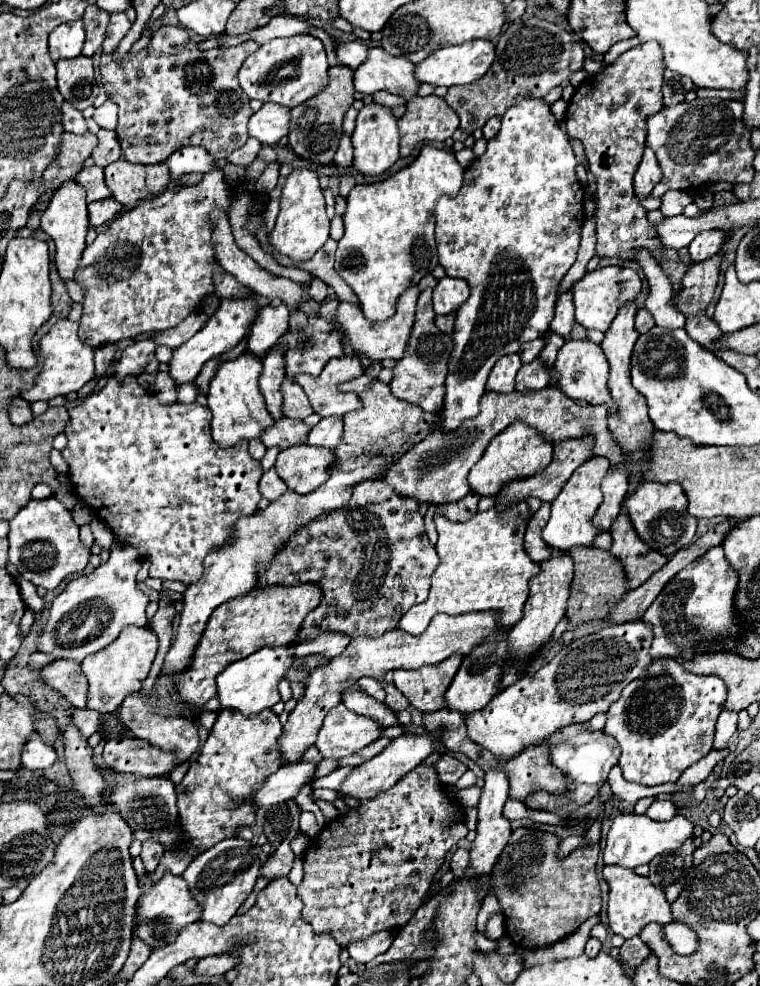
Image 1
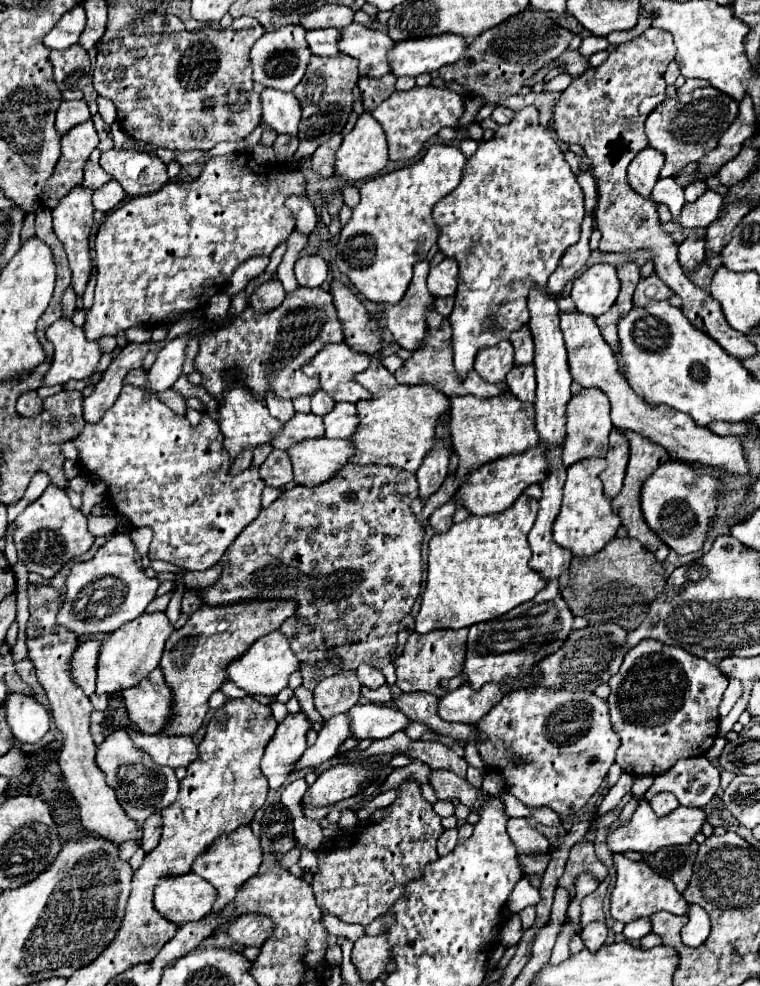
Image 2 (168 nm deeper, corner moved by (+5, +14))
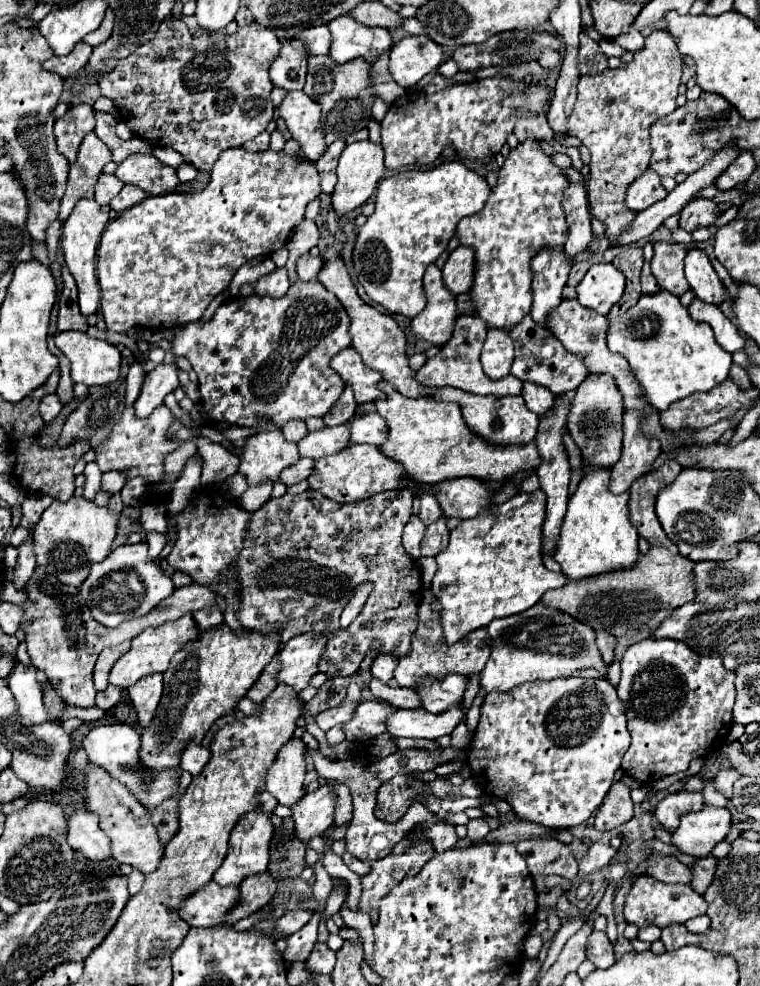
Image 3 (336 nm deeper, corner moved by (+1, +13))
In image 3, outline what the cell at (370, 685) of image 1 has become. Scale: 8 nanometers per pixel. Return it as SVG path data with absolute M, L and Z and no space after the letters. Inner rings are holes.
M382 653L382 655L378 655L378 657L374 659L370 673L372 673L374 677L378 677L380 681L388 683L388 681L394 677L396 661L398 661L398 657L394 657L394 655L390 655L390 653Z

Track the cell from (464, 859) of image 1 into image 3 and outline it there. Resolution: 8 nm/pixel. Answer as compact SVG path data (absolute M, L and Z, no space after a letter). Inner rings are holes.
M472 819L472 821L468 823L468 839L480 841L480 839L484 839L488 833L490 833L490 825L488 825L486 819Z

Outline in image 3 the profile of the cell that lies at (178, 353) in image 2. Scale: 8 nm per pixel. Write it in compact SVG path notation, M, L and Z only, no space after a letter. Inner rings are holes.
M156 365L152 367L152 371L146 373L140 397L134 403L136 409L136 417L148 417L148 413L152 413L156 407L160 407L164 403L164 397L174 391L180 385L178 381L178 369L176 365Z

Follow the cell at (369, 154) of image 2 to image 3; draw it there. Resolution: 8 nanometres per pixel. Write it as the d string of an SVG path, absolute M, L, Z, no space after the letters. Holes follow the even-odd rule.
M358 141L358 143L348 145L340 155L338 183L336 183L334 193L332 193L332 209L334 209L336 217L342 219L348 213L352 213L354 209L362 207L370 199L370 195L374 193L378 183L382 181L384 173L386 173L384 153L382 153L380 145L374 145L372 141Z

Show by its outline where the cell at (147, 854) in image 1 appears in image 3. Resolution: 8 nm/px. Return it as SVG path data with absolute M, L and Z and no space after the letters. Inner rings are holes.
M170 797L168 801L164 801L164 805L158 805L152 811L152 821L158 829L158 837L160 841L166 845L172 841L172 837L178 831L178 799Z

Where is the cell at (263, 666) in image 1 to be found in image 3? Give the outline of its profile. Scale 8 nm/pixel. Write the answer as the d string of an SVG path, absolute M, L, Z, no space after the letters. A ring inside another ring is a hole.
M304 633L290 639L278 653L282 667L278 673L278 681L290 685L296 691L306 689L310 679L318 673L318 663L324 655L326 643L326 633Z

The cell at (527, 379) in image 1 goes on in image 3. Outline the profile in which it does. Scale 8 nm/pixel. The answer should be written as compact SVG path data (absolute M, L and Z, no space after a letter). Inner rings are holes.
M524 383L522 397L524 397L528 409L536 415L546 413L554 403L554 395L548 393L548 389L544 389L542 385L532 385L532 383Z

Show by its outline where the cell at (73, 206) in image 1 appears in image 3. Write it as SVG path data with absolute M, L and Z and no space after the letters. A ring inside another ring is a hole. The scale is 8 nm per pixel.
M82 199L76 203L72 215L64 223L62 247L64 247L64 255L66 255L66 265L78 285L78 305L80 305L80 313L84 317L94 315L100 305L100 289L98 289L98 277L96 277L96 249L98 249L100 237L106 229L106 223L110 221L108 213L110 213L110 207L98 205L94 199Z

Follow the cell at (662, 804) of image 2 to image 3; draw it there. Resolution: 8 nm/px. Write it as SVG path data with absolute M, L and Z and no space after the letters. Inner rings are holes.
M678 791L678 793L670 793L666 795L654 809L654 819L658 821L658 825L666 831L674 831L680 823L680 817L690 813L690 811L700 811L704 809L704 797L700 791Z

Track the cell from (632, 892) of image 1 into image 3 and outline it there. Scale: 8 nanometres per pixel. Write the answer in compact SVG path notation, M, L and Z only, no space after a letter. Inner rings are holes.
M642 875L636 877L628 897L626 897L626 907L624 907L624 917L628 923L636 927L648 927L656 925L660 929L674 925L674 923L686 923L692 917L706 915L706 901L700 893L696 893L690 885L666 885L654 877Z

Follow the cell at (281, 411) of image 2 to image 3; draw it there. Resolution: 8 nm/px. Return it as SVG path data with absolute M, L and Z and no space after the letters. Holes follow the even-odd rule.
M290 421L290 425L284 427L284 437L286 441L292 441L292 443L298 443L300 439L304 439L304 433L308 433L304 421Z

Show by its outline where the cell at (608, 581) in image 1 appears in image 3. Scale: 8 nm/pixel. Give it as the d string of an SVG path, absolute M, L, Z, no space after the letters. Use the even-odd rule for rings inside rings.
M650 547L648 555L640 555L636 569L630 573L608 573L608 577L592 577L592 581L568 581L562 589L552 589L540 599L542 605L568 613L588 623L592 629L604 629L616 637L650 637L680 605L696 599L694 561L674 555L666 547Z

